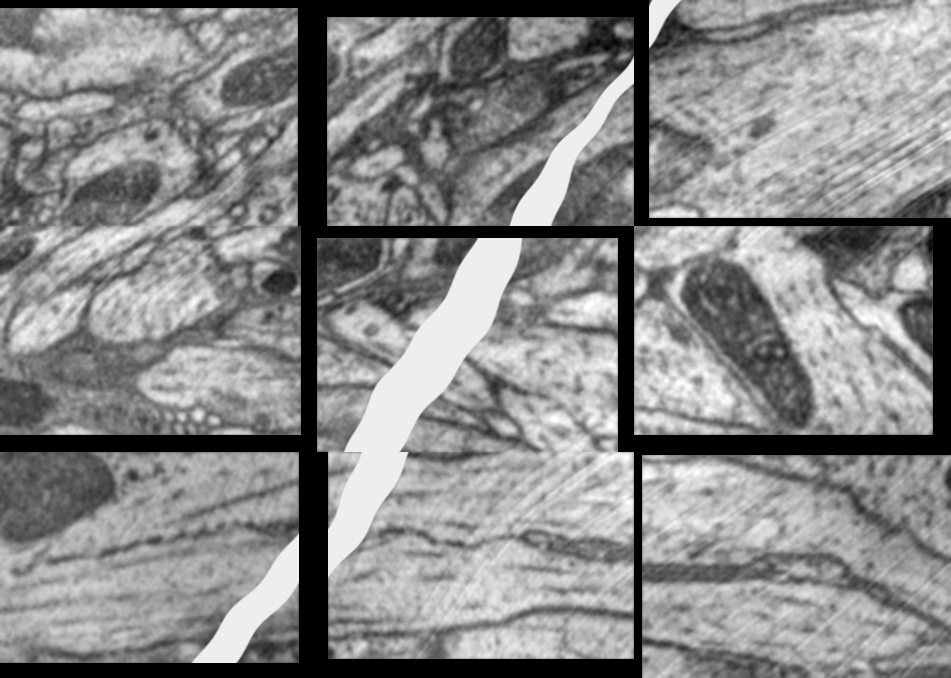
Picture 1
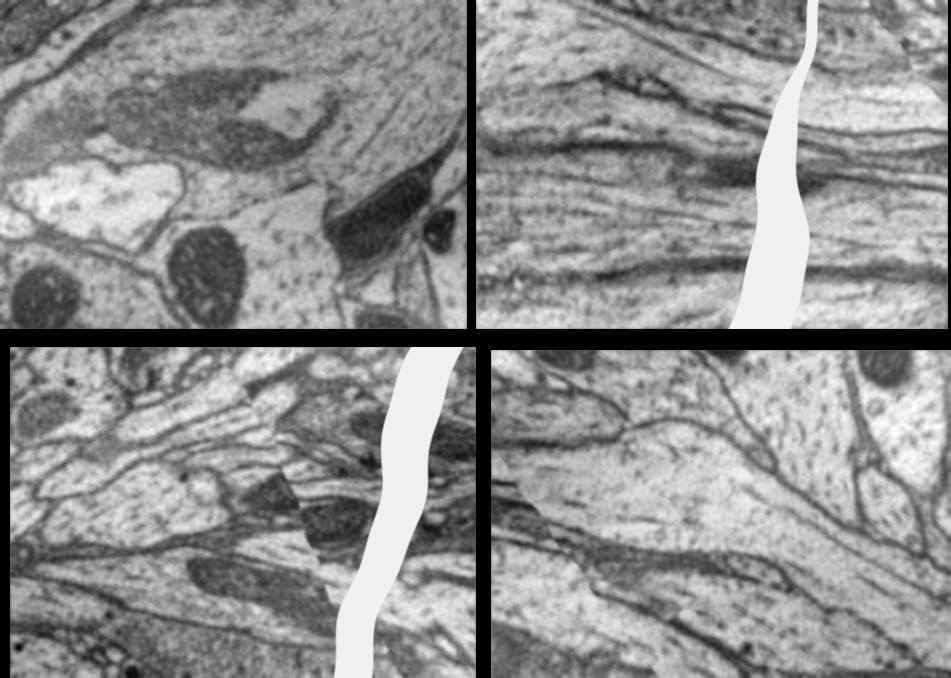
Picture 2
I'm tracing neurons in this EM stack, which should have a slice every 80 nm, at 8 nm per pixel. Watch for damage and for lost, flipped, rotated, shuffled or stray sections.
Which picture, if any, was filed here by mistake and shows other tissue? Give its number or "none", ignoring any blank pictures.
none

